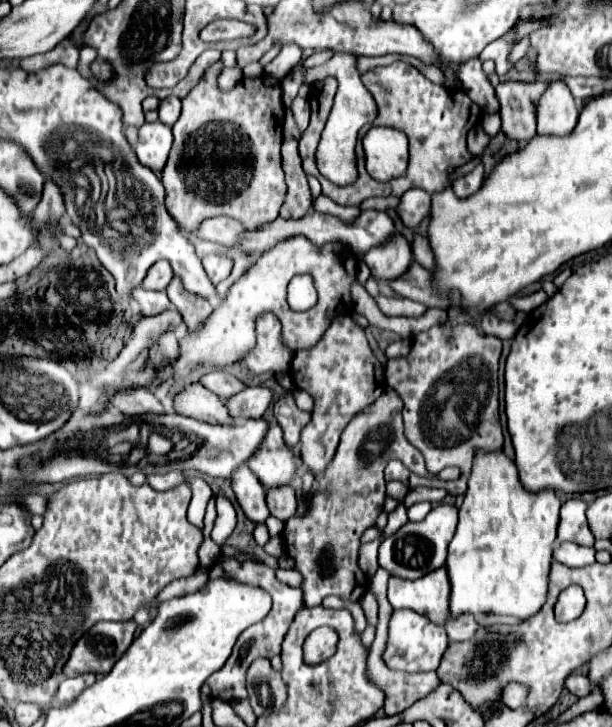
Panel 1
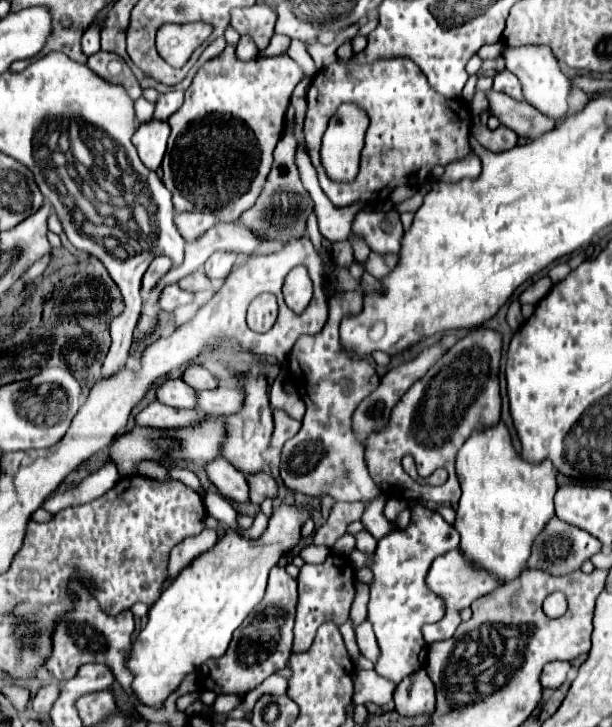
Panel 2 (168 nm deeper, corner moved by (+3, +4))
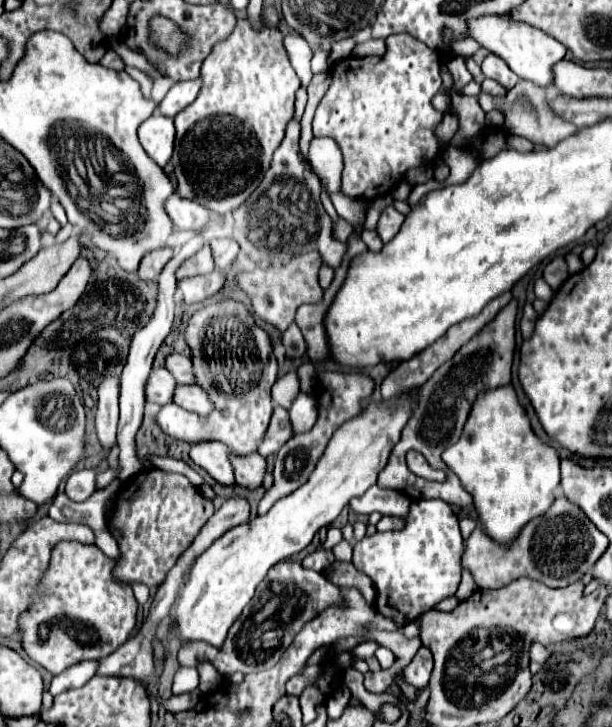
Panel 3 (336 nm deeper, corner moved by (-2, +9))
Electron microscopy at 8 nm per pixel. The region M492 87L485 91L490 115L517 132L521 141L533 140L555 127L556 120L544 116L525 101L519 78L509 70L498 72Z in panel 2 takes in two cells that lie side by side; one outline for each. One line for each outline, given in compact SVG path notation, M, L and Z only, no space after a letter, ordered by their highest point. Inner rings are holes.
M505 69L498 72L493 78L493 86L497 92L505 93L518 102L524 102L523 89L521 82L515 74Z
M494 88L485 91L489 101L489 113L496 116L501 125L517 132L521 141L530 141L555 127L556 120L541 114L526 101L518 102L508 94Z

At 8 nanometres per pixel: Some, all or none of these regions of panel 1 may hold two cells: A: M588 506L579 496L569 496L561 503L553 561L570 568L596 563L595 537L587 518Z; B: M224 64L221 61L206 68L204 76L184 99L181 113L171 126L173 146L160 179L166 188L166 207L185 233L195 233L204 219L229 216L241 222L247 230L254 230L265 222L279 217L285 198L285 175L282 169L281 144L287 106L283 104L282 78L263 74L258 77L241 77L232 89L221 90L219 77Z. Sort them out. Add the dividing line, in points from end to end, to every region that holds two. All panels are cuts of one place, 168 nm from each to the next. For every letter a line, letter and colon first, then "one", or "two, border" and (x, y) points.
A: two, border (556, 543), (560, 541), (573, 541), (584, 545), (592, 545)
B: one

